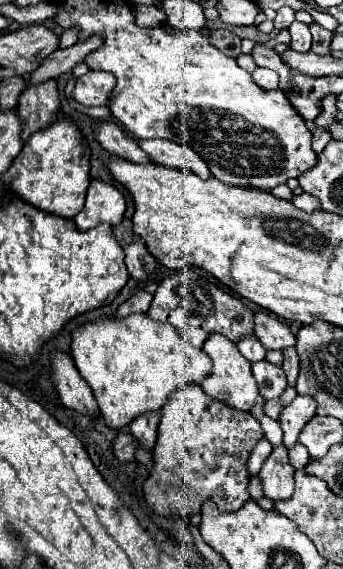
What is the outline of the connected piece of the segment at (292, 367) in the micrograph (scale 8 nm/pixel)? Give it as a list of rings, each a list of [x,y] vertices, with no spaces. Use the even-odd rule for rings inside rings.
[[[294,347],[284,349],[282,369],[284,369],[284,373],[286,373],[288,385],[294,387],[294,385],[296,385],[296,379],[298,379],[298,357],[296,357],[296,349],[294,349]]]

